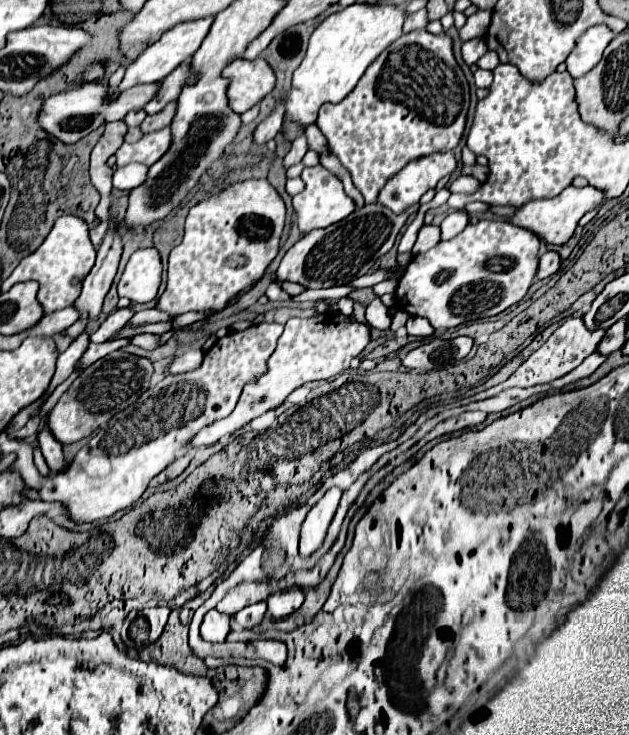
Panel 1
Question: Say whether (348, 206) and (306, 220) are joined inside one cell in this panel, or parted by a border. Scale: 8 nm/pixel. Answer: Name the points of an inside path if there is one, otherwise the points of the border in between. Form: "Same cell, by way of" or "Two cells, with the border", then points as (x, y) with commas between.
Same cell, by way of (326, 203), (318, 212), (307, 218)

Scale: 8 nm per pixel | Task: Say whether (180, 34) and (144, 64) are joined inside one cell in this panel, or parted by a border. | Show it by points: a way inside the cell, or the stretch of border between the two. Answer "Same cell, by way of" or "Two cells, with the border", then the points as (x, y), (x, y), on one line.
Same cell, by way of (161, 51)

